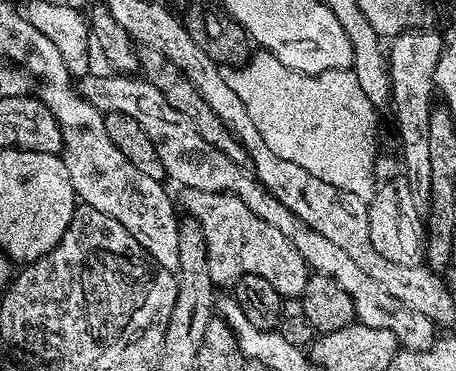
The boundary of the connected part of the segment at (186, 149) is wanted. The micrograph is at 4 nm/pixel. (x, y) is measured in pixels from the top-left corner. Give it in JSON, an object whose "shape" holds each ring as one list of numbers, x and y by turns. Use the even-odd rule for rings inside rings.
{"shape":[[90,75,80,78,82,97,89,100,103,115,116,112,131,115,131,119,135,119,135,123,139,123,139,127,147,131,147,139,151,139,155,155,159,155,159,160,163,162,163,171,170,182,178,181,185,189,234,193,236,197,243,199,243,203,247,203,247,207,251,207,251,211,255,211,255,215,259,215,259,219,283,231,285,238,293,244,295,251,299,251,313,273,322,273,330,281,339,283,339,287,343,287,347,295,351,295,357,311,356,320,360,324,391,331,402,349,423,351,433,346,439,337,439,329,431,319,427,319,427,315,407,307,407,303,395,299,395,295,379,287,379,283,375,283,375,279,371,279,371,275,367,275,367,271,363,271,363,267,359,267,359,263,355,263,355,259,351,259,351,255,347,255,343,247,331,243,331,239,319,235,319,231,307,227,307,223,287,211,287,207,283,207,283,203,279,203,279,199,275,199,275,195,271,195,267,187,263,187,263,183,246,166,237,165,227,159,223,151,211,147,211,143,207,143,207,139,199,135,195,123,191,123,191,119,187,119,183,111,175,111,175,107,171,107,171,103,167,103,167,99,159,95,159,87,137,75,109,76,113,77]]}

